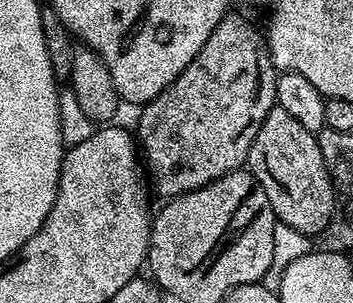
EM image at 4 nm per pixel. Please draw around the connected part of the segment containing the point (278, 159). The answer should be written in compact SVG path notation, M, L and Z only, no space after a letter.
M276 108L267 113L267 119L261 124L261 128L249 148L245 166L259 189L265 192L276 219L282 225L284 222L289 229L296 230L299 234L319 234L330 224L331 209L335 206L337 190L325 168L318 137L305 128L301 128L301 124L297 124L297 120L293 120L293 116L289 116L289 112Z

